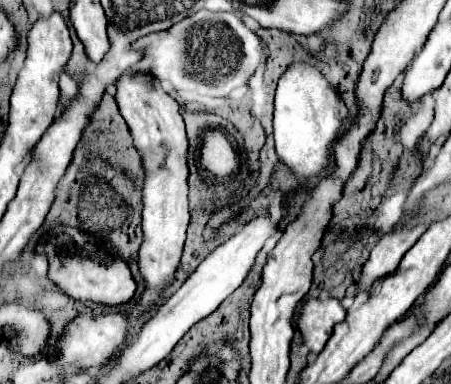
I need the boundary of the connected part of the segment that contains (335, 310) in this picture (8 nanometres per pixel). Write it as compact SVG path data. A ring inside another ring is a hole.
M311 299L303 305L301 317L297 321L303 333L305 345L325 345L333 333L333 327L347 319L347 311L337 299Z

